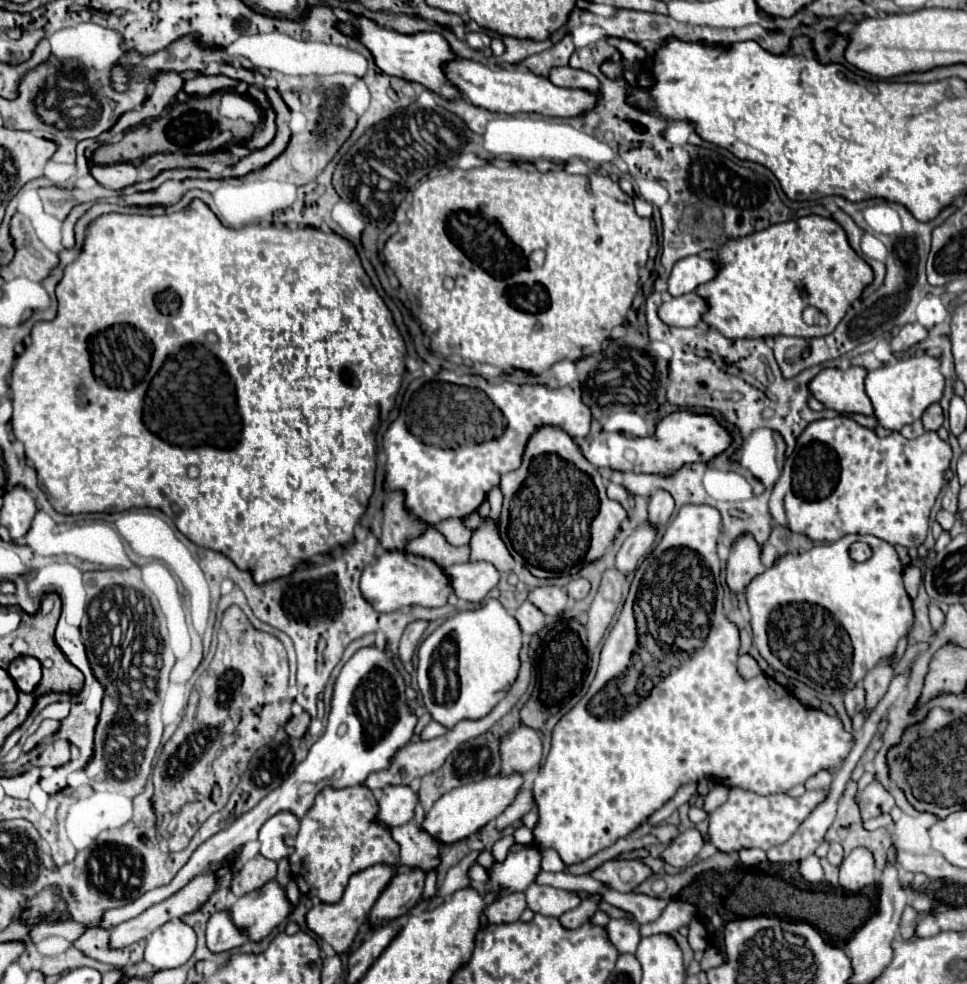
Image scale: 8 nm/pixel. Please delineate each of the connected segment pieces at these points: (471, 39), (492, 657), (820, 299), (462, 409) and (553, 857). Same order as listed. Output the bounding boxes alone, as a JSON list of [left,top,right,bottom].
[[467,32,491,50],[417,598,521,728],[695,214,873,338],[383,370,591,524],[541,850,565,872]]

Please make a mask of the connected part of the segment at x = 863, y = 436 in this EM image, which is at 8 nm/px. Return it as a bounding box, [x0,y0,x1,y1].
[771,416,951,548]

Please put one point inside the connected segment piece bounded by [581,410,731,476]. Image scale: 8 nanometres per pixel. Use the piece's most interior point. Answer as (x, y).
(682, 437)

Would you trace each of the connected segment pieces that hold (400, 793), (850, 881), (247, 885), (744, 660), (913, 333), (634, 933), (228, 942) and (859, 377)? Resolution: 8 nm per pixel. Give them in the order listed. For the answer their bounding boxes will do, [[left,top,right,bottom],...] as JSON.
[[377,786,417,826],[839,848,875,892],[231,854,277,896],[739,654,761,678],[891,324,927,352],[605,920,641,954],[207,910,247,952],[809,366,873,414]]

